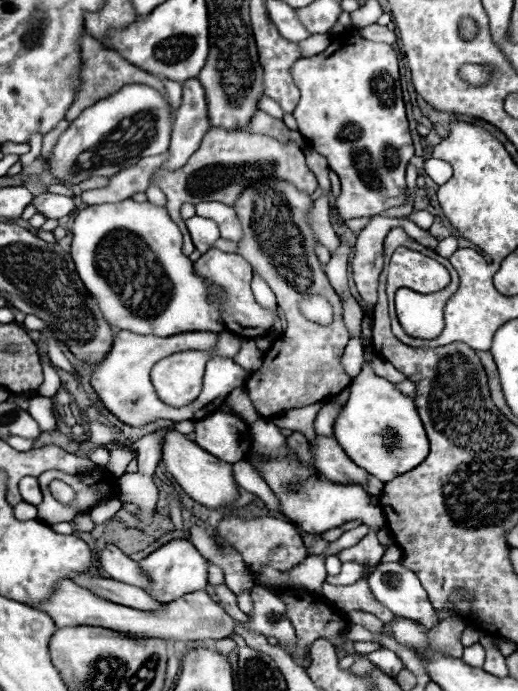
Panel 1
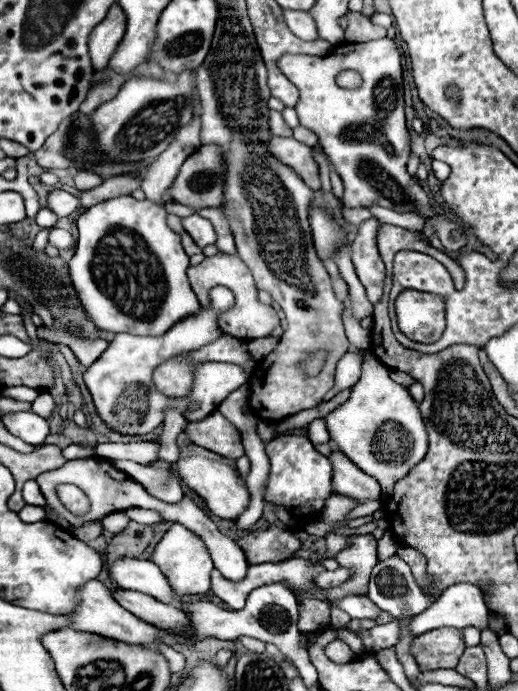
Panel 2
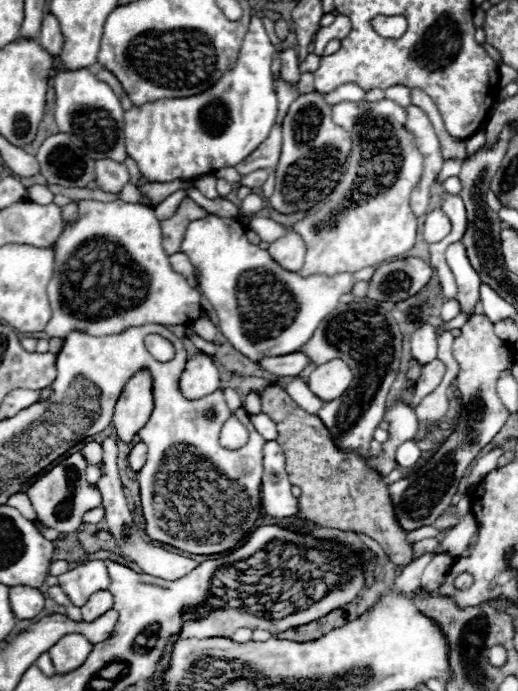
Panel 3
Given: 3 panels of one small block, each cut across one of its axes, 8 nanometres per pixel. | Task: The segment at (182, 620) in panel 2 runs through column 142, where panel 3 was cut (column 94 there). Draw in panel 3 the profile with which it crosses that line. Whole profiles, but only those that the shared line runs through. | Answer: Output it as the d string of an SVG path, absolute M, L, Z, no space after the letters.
M100 590L100 592L96 592L96 594L92 594L90 598L88 598L88 602L82 606L82 618L86 620L86 622L92 622L94 618L98 618L98 616L102 616L106 610L110 610L112 608L112 594L108 592L108 590Z

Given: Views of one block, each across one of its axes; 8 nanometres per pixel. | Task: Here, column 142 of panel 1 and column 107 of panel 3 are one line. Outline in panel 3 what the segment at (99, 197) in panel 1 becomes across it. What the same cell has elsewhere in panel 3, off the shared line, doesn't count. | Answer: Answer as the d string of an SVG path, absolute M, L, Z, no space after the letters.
M102 158L96 162L96 182L104 192L120 192L128 182L130 174L124 162L114 162L110 158Z

